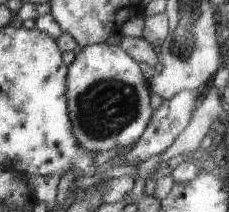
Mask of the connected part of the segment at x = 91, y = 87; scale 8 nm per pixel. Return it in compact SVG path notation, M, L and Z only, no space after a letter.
M95 43L81 47L68 68L67 96L71 132L74 138L90 153L105 152L111 148L131 146L139 140L143 128L147 128L154 108L149 106L149 92L140 63L133 59L120 45Z

